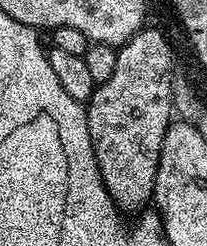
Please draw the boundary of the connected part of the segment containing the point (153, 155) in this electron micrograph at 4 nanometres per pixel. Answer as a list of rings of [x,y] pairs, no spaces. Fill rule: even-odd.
[[[146,27],[117,49],[111,79],[100,82],[87,103],[85,114],[99,175],[118,210],[126,214],[136,214],[153,201],[159,155],[174,116],[174,80],[173,49],[168,39],[159,30]]]

